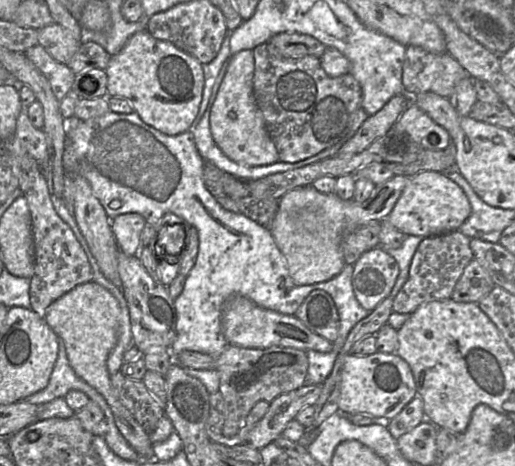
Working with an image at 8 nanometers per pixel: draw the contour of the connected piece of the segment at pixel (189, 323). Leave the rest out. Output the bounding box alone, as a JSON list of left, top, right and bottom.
[62,112,369,385]

